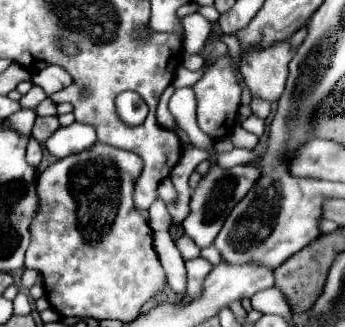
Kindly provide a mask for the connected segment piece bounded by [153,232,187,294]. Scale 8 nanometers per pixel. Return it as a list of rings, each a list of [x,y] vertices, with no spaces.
[[[155,232],[153,242],[155,242],[155,252],[167,272],[169,286],[177,294],[185,294],[187,284],[185,262],[181,258],[175,242],[171,240],[171,236],[167,232]]]

